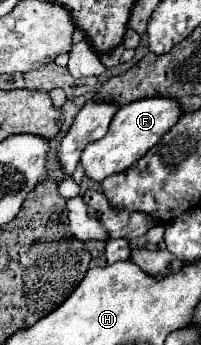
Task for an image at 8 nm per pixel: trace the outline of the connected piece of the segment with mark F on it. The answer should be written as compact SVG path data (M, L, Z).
M146 97L142 101L122 105L116 117L112 119L108 133L100 141L94 141L84 149L82 165L86 169L86 175L92 181L100 183L108 175L128 169L132 163L142 159L148 153L148 149L152 149L178 123L180 117L182 117L182 107L178 101L170 97Z

